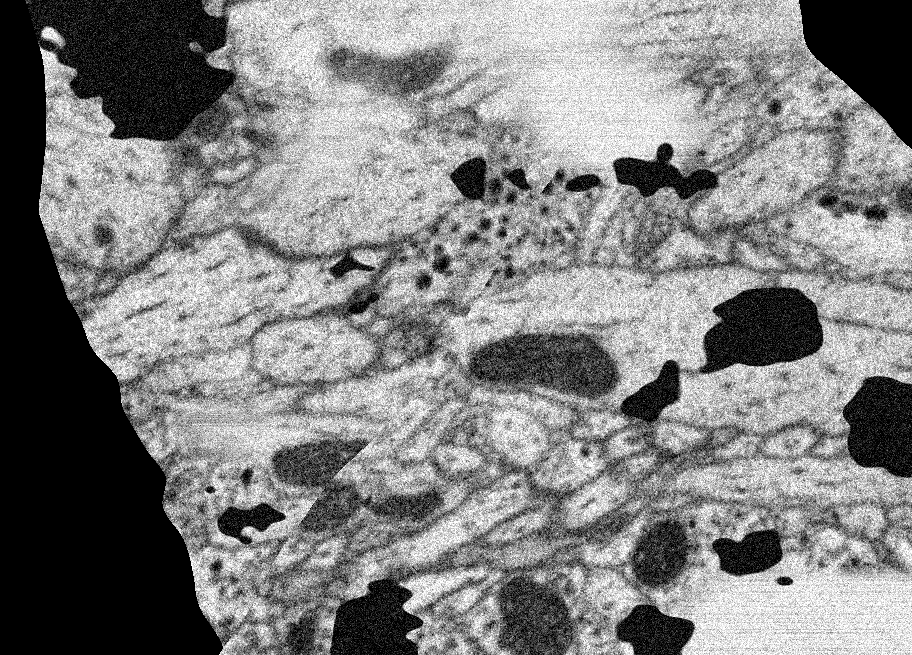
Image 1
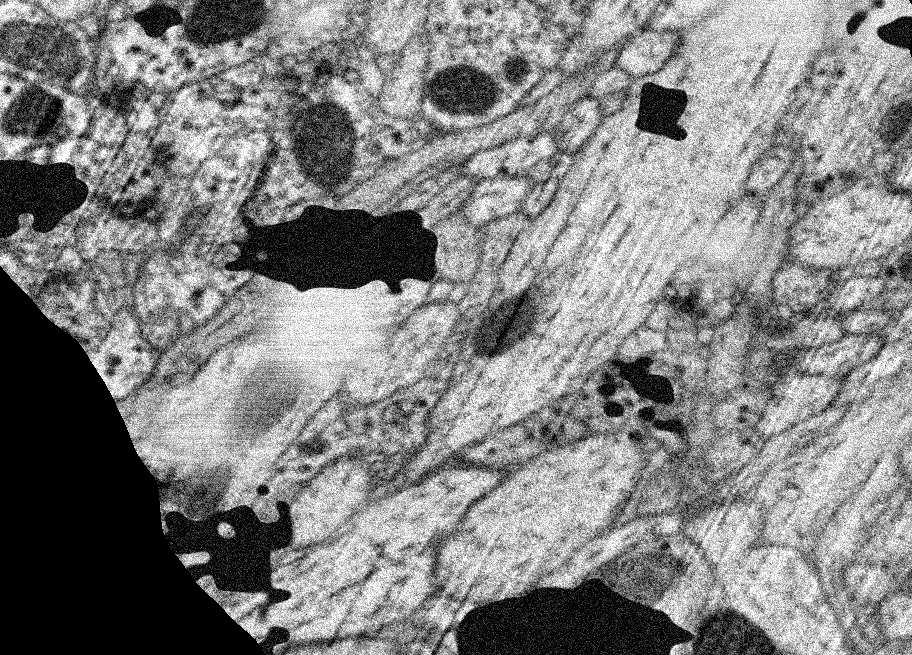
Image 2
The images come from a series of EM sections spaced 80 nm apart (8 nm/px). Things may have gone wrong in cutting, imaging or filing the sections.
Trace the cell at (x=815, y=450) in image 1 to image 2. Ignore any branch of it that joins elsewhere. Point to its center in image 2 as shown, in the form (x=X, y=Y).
(x=686, y=5)

